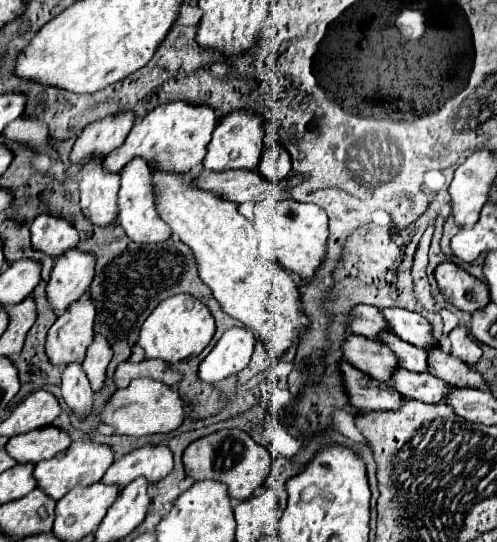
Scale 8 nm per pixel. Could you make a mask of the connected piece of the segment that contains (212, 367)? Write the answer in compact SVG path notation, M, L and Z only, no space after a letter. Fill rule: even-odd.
M247 328L227 330L209 356L201 362L199 378L205 382L219 382L231 374L241 372L253 354L255 336Z

